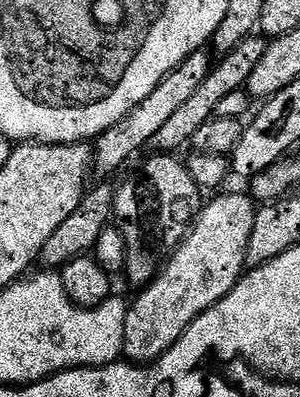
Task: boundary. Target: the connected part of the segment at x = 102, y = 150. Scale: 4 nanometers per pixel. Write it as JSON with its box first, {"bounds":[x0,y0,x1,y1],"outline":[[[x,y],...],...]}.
{"bounds":[93,51,213,174],"outline":[[[200,51],[189,55],[189,59],[185,59],[185,63],[181,63],[173,72],[165,75],[165,79],[161,79],[161,83],[153,87],[152,93],[146,99],[141,99],[141,103],[137,103],[137,107],[133,107],[133,111],[129,111],[125,119],[113,123],[113,127],[109,127],[99,137],[94,138],[93,169],[96,174],[117,172],[134,153],[141,152],[143,148],[146,150],[150,146],[153,135],[157,135],[158,129],[195,94],[201,83],[205,83],[213,64],[212,54],[208,53]]]}

